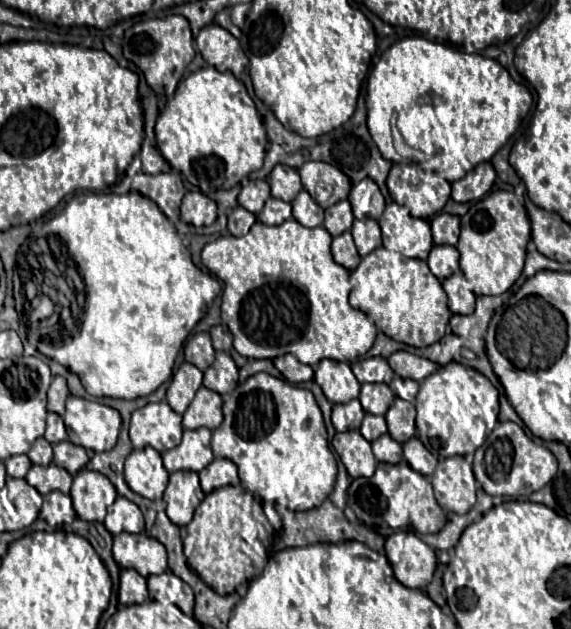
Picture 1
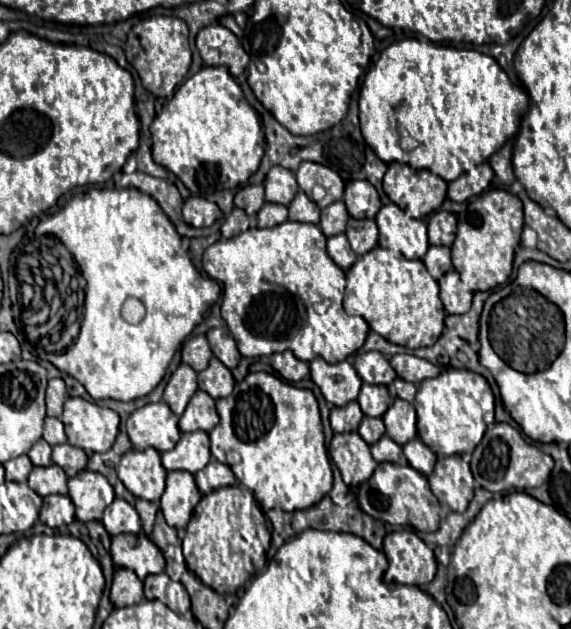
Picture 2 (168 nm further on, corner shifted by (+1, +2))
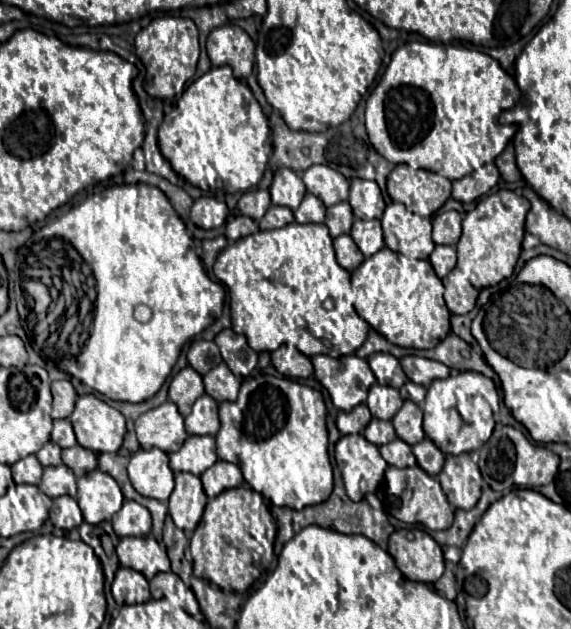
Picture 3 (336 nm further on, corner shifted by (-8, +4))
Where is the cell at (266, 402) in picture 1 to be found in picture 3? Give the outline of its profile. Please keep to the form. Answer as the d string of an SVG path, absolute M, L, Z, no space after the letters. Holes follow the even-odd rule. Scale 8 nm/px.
M253 376L241 384L235 402L219 404L221 428L217 432L217 456L225 462L233 462L241 468L245 482L259 492L271 506L287 506L301 510L325 502L333 490L333 468L327 452L327 426L325 404L319 390L293 382L289 378Z

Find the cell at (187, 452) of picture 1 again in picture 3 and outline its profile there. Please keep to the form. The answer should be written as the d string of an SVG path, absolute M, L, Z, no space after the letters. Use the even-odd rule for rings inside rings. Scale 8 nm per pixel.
M189 436L177 452L169 454L169 464L173 472L191 472L199 476L215 462L217 452L213 436Z

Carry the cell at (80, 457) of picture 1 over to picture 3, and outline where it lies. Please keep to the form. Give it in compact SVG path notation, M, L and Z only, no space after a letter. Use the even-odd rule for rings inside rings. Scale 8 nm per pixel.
M79 444L73 448L65 448L61 456L63 456L63 464L69 466L77 478L97 468L97 454Z

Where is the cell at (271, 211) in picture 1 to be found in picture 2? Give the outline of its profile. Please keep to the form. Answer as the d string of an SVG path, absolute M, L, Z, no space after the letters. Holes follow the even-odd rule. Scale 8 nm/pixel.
M266 202L258 212L258 228L270 228L288 220L288 208L282 204Z

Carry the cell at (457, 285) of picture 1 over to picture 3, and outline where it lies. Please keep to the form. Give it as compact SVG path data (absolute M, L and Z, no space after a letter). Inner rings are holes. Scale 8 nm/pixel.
M453 268L443 278L443 286L445 286L447 308L453 314L467 314L473 310L477 302L477 290L471 286L471 282L467 282L467 278L461 274L459 268Z

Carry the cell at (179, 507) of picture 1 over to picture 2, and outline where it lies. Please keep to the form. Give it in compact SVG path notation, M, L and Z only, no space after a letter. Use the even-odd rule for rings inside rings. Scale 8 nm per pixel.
M168 472L166 476L166 490L162 494L162 514L166 518L166 522L172 526L172 528L186 528L190 516L192 516L192 510L194 506L198 504L198 500L202 498L196 482L194 482L194 476L190 472Z

